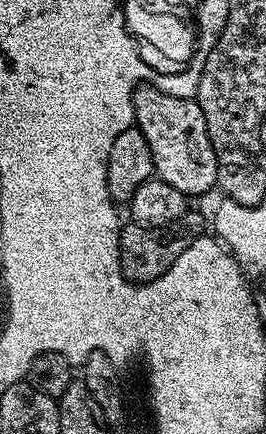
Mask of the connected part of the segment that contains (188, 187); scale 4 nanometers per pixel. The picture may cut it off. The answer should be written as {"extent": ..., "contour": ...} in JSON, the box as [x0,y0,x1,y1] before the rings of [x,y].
{"extent":[133,85,217,197],"contour":[[[150,85],[136,87],[133,96],[135,100],[134,126],[145,133],[145,141],[149,145],[151,160],[155,166],[154,174],[165,180],[173,189],[188,197],[203,195],[210,187],[214,188],[217,183],[217,157],[213,145],[209,141],[209,133],[205,125],[205,113],[201,113],[201,105],[194,98],[182,99],[173,97],[169,93],[157,90]]]}

